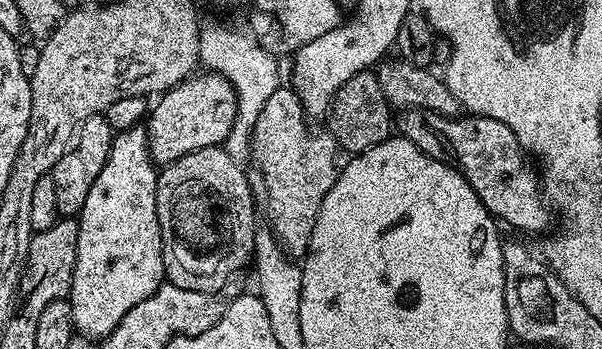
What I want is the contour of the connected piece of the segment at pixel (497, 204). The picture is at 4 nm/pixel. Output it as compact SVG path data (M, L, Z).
M405 108L400 114L401 119L398 122L396 119L395 126L401 129L398 131L403 137L411 140L411 144L415 144L415 148L427 156L456 166L469 181L471 188L475 188L475 196L479 196L494 218L517 230L548 228L550 207L543 197L543 183L530 155L519 144L515 132L507 128L507 124L494 118L461 118L427 108Z

